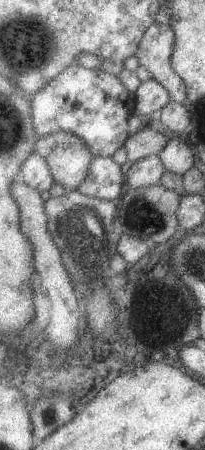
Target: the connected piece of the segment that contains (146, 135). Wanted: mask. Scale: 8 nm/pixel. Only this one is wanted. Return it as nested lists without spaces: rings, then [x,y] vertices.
[[[145,124],[128,139],[125,148],[128,150],[128,157],[135,163],[152,155],[161,155],[169,142],[166,134]]]

